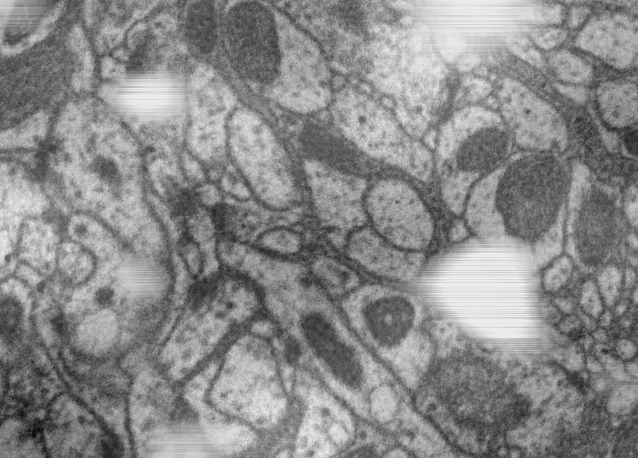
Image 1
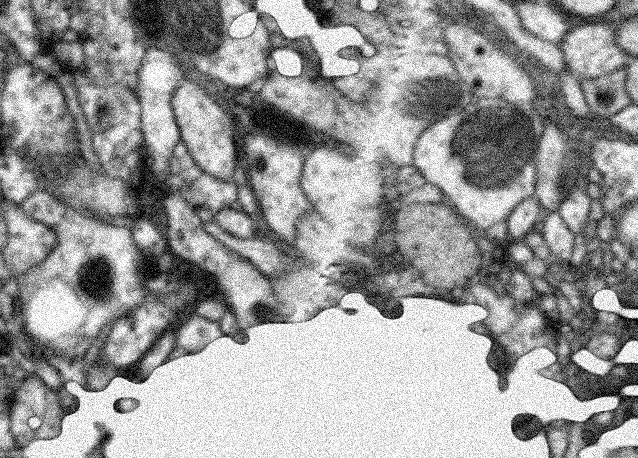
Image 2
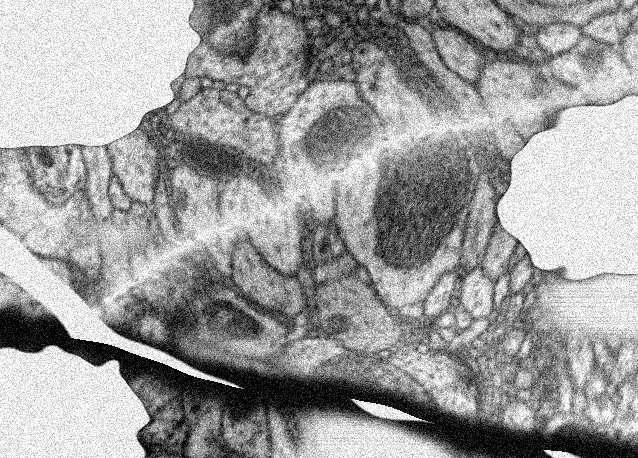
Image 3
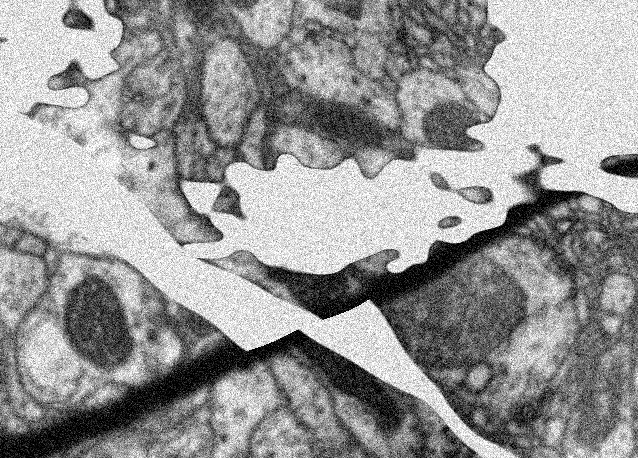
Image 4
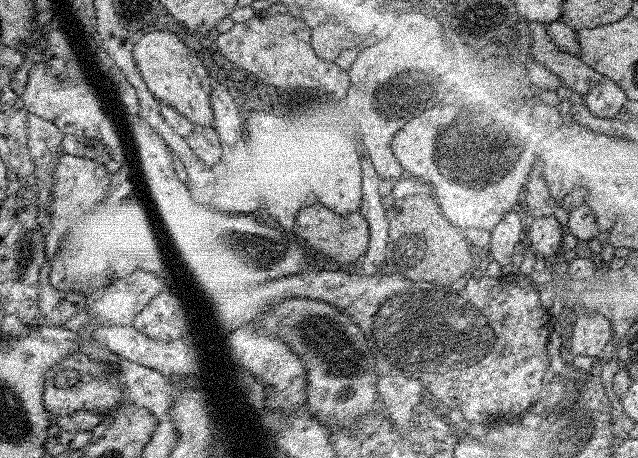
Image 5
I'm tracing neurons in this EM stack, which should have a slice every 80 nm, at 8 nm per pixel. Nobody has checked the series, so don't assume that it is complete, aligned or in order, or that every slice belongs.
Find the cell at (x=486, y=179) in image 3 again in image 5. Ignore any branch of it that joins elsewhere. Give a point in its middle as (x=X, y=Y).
(x=540, y=204)

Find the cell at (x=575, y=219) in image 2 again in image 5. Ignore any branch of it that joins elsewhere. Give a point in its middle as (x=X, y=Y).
(x=563, y=179)

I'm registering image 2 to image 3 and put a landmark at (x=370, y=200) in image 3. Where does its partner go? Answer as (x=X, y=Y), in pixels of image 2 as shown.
(x=442, y=155)

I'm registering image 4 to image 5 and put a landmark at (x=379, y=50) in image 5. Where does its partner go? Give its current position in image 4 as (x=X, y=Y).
(x=415, y=78)

